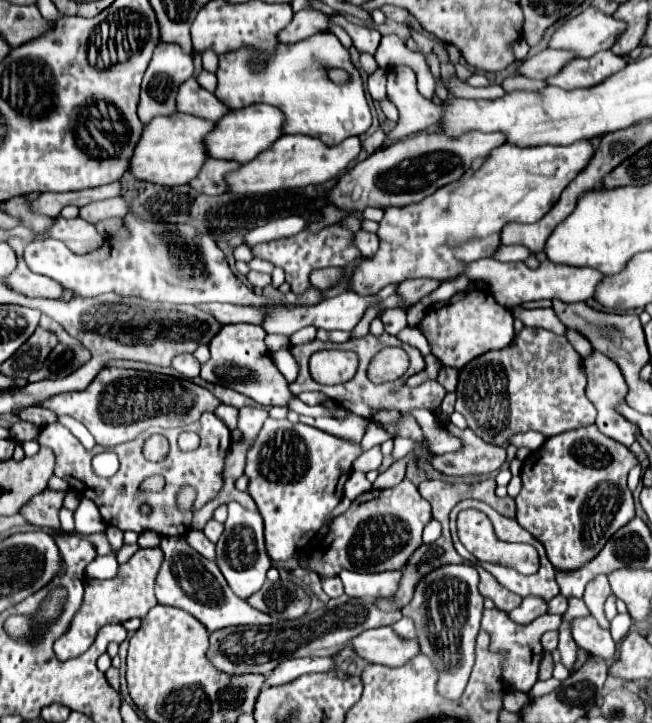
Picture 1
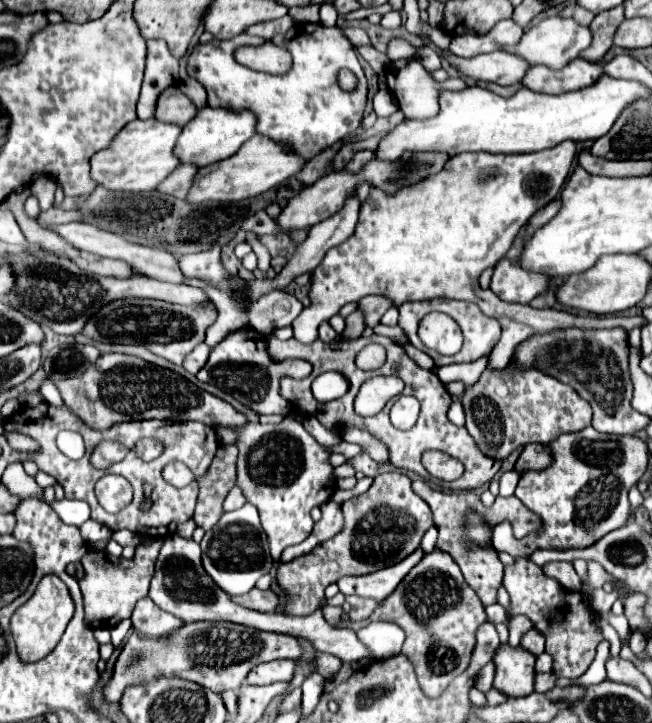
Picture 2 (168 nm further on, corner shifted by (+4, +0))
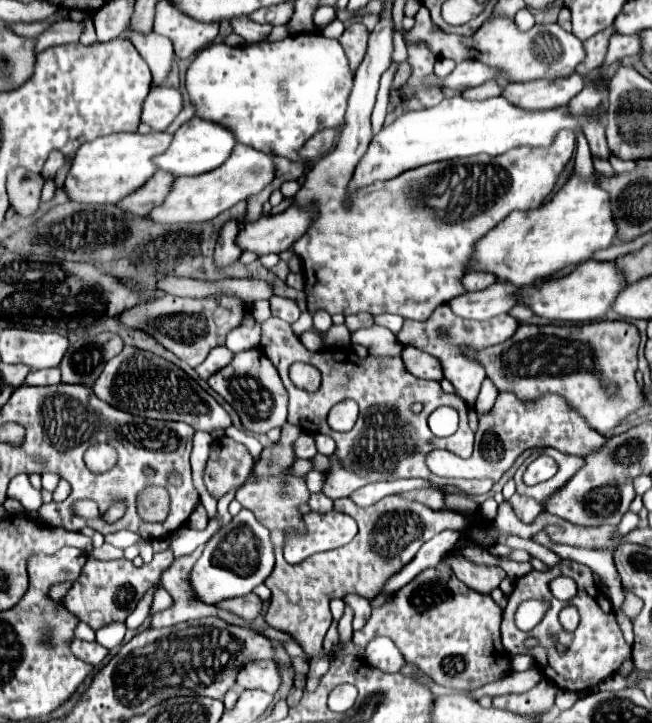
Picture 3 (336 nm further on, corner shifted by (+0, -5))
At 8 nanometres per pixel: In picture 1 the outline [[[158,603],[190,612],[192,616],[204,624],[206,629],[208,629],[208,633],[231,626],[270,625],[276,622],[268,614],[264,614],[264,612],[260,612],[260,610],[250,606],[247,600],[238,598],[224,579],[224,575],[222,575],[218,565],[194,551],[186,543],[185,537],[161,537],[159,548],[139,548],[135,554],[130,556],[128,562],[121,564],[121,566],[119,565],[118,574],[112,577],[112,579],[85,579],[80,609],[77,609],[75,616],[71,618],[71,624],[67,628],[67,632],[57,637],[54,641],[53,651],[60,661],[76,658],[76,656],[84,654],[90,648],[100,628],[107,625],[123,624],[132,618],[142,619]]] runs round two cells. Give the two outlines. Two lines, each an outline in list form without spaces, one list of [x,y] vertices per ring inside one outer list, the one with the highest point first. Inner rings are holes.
[[[161,537],[159,548],[164,552],[164,562],[156,577],[155,587],[155,595],[159,604],[190,612],[204,624],[208,633],[231,626],[270,625],[276,622],[268,614],[250,606],[247,600],[238,598],[224,579],[218,565],[194,551],[186,543],[185,537]]]
[[[139,548],[130,560],[119,565],[117,576],[112,579],[85,579],[83,600],[80,609],[71,618],[67,632],[54,641],[53,651],[60,661],[76,658],[90,648],[100,628],[107,625],[123,624],[132,618],[142,619],[151,608],[159,603],[155,595],[156,577],[164,562],[161,548]]]

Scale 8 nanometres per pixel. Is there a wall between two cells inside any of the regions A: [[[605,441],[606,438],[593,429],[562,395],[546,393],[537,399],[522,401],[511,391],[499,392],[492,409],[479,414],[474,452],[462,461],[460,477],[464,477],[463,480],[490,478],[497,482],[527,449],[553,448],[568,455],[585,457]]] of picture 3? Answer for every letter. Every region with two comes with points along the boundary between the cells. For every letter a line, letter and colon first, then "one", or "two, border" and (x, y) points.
A: one

